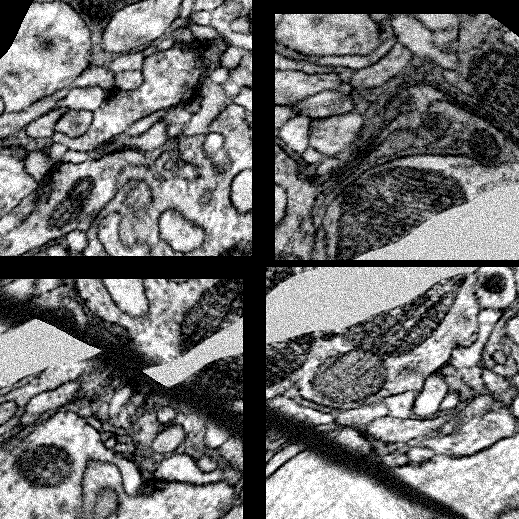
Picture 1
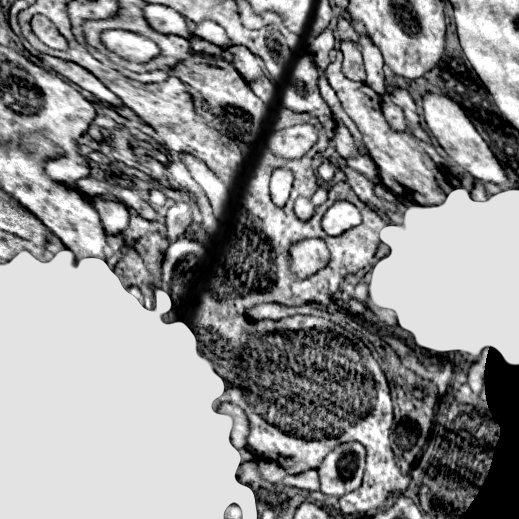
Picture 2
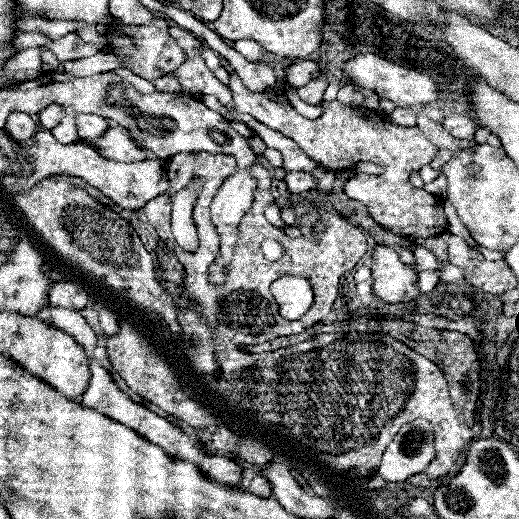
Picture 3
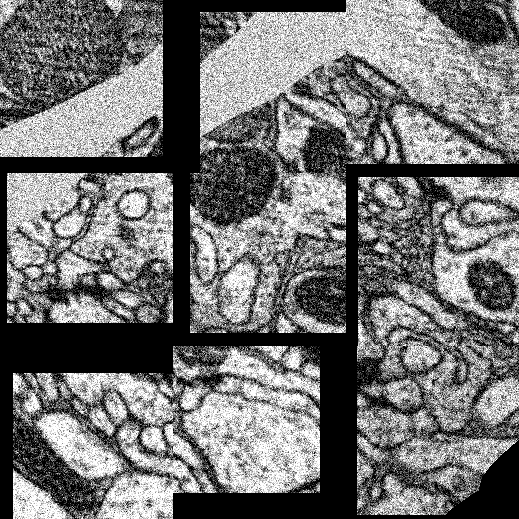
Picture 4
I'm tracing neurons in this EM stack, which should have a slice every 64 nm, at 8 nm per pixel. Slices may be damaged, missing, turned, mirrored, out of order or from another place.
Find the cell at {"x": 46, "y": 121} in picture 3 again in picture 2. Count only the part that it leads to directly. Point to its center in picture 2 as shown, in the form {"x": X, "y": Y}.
{"x": 211, "y": 32}

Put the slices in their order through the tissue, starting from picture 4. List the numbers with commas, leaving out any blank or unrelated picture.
4, 1, 2, 3

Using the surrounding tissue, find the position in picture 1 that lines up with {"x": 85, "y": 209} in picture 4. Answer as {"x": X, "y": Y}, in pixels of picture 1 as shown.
{"x": 303, "y": 150}

